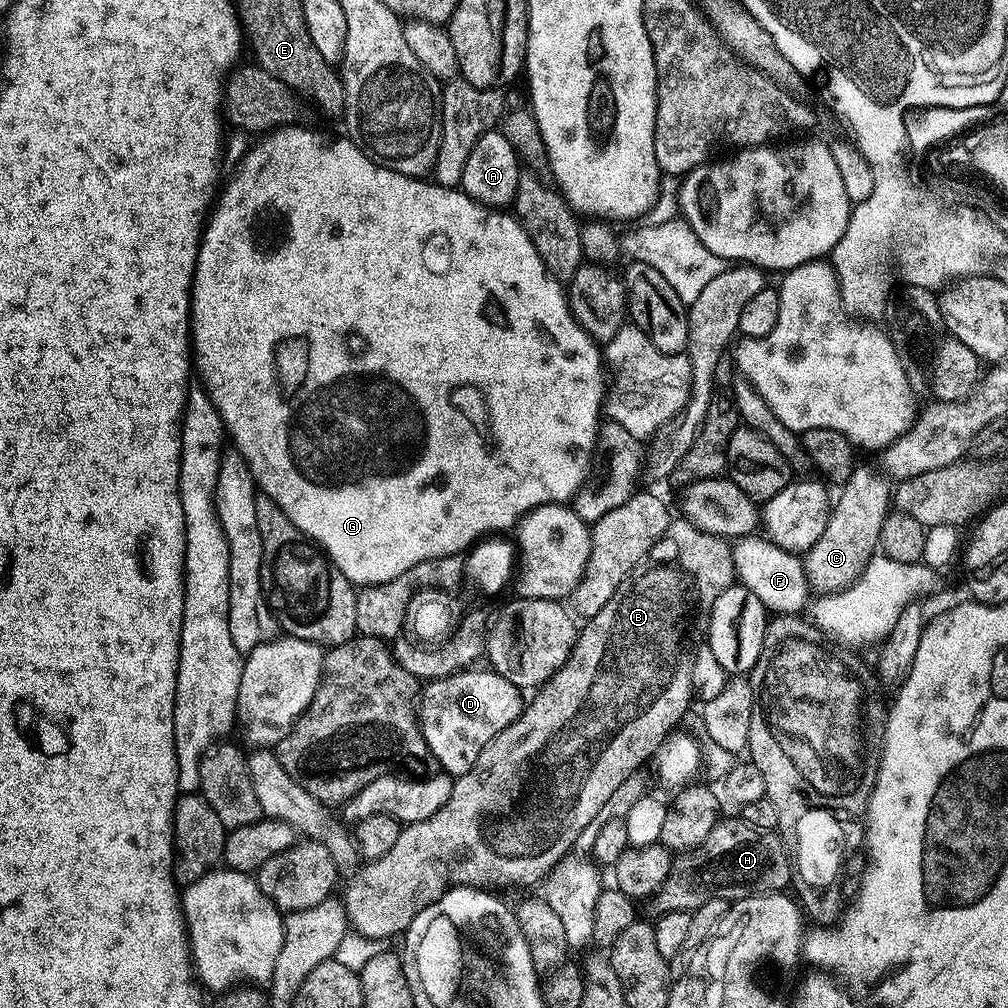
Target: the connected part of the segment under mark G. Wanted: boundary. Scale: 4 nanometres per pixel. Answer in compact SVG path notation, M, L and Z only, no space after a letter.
M277 126L265 131L257 139L261 140L241 158L232 181L228 185L227 183L223 185L207 217L200 238L190 297L190 348L194 353L194 372L195 375L200 375L199 383L212 399L212 405L222 418L227 439L231 443L232 440L236 443L233 444L235 451L239 452L241 458L248 463L257 489L279 506L282 514L286 514L286 518L294 522L294 526L303 536L307 536L313 544L322 549L332 565L342 570L342 574L346 574L346 578L353 586L381 584L398 578L398 574L406 574L406 570L410 570L410 566L418 566L418 562L467 553L481 538L489 534L503 533L500 532L503 528L511 529L521 516L533 512L538 506L571 501L589 475L590 461L596 447L596 429L602 423L604 397L602 352L597 341L586 335L582 326L576 324L572 313L568 311L568 297L561 281L554 279L544 269L542 258L538 258L538 250L534 250L534 242L530 242L526 230L522 230L515 215L478 204L459 187L444 188L431 179L408 176L404 172L397 172L394 168L387 168L379 160L373 160L365 154L354 141L348 139L347 135L327 136L324 132L300 127Z

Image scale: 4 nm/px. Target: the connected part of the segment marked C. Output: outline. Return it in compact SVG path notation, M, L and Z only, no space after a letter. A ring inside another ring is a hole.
M863 466L853 469L839 492L841 494L837 502L835 499L826 528L818 542L814 542L814 546L803 557L809 589L816 594L841 592L864 573L870 558L877 555L882 522L892 504L889 481L877 471L872 472Z

